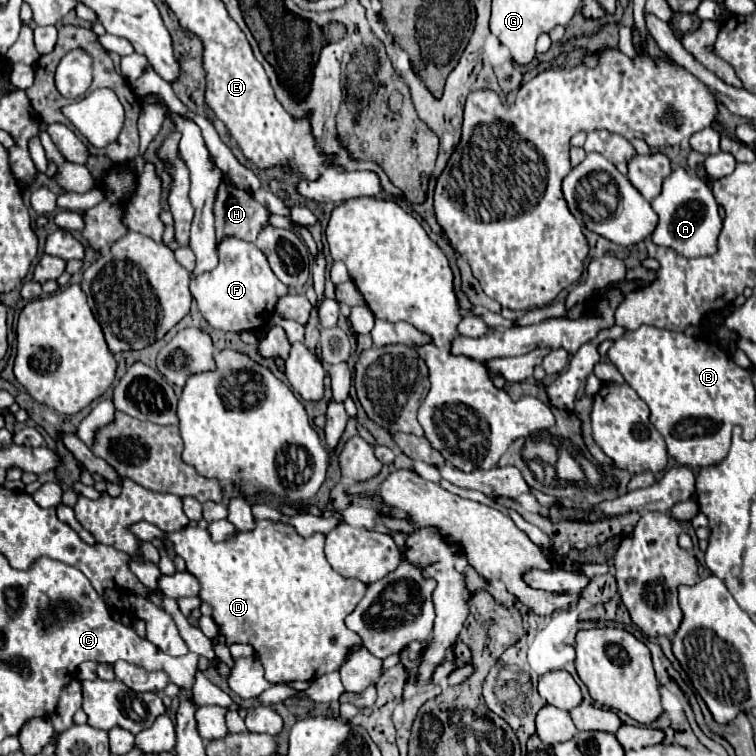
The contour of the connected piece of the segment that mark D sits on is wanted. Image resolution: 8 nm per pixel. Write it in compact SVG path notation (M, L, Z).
M256 519L254 523L256 525L252 531L238 531L236 535L218 543L214 543L206 529L200 527L186 527L182 531L166 535L166 539L186 561L188 573L192 573L200 581L200 599L212 605L212 619L224 635L226 645L252 645L264 665L266 679L270 683L312 681L314 677L320 677L324 673L338 671L346 663L350 647L362 643L362 639L346 627L344 619L364 597L366 585L362 585L362 581L342 577L330 567L324 557L324 533L302 537L290 523L284 521Z

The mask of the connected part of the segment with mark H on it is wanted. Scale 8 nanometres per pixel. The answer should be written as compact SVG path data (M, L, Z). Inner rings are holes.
M222 181L214 201L216 217L216 241L222 243L230 237L244 241L256 241L258 233L268 225L270 211L254 201L252 193L236 189L228 181Z

